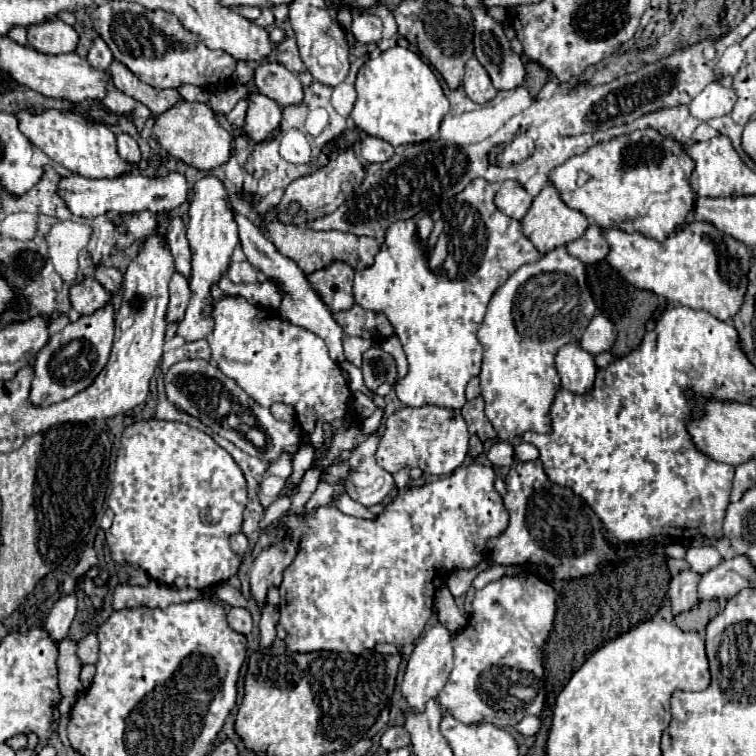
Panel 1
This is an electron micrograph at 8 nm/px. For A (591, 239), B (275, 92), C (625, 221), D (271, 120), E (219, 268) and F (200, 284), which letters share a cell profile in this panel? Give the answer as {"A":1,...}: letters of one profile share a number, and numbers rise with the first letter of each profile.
{"A":1,"B":2,"C":3,"D":4,"E":5,"F":5}

